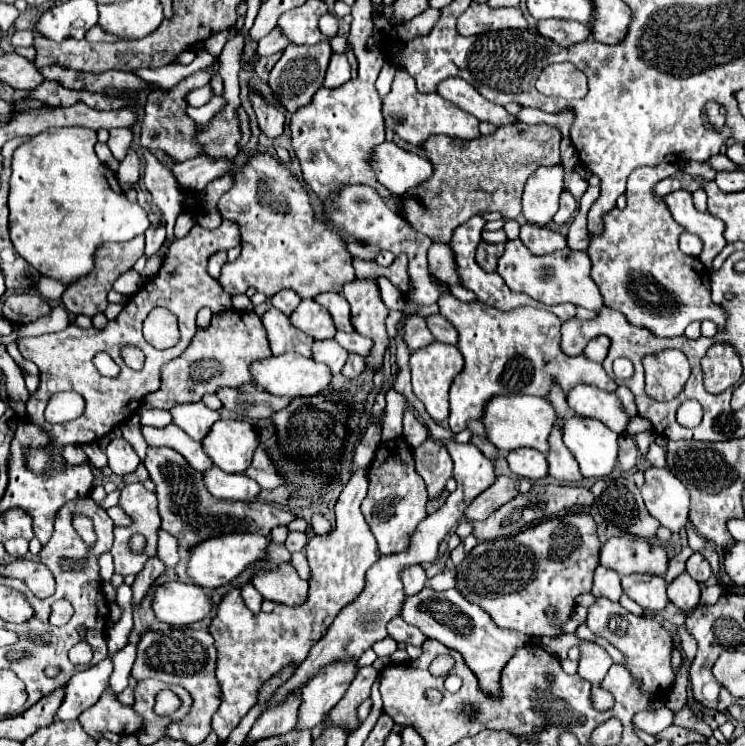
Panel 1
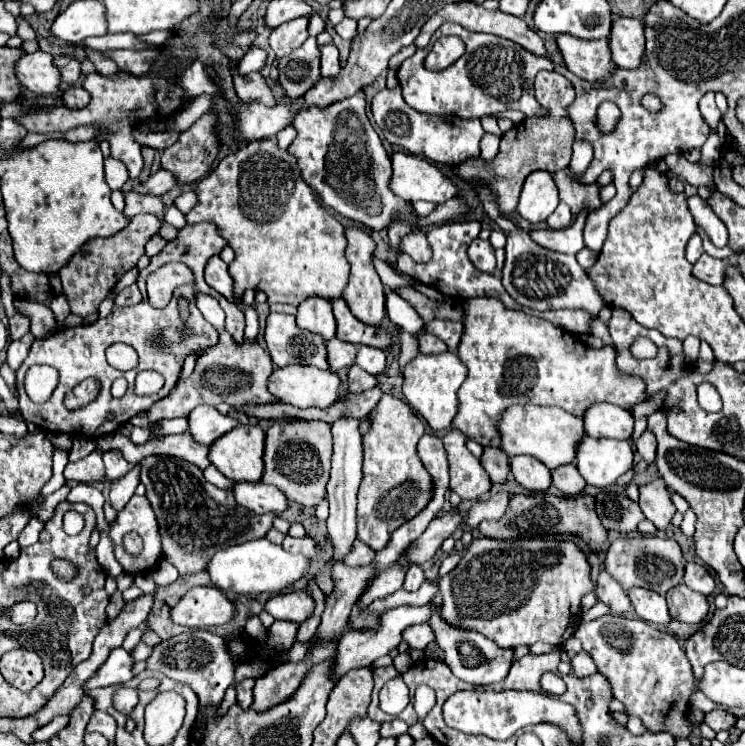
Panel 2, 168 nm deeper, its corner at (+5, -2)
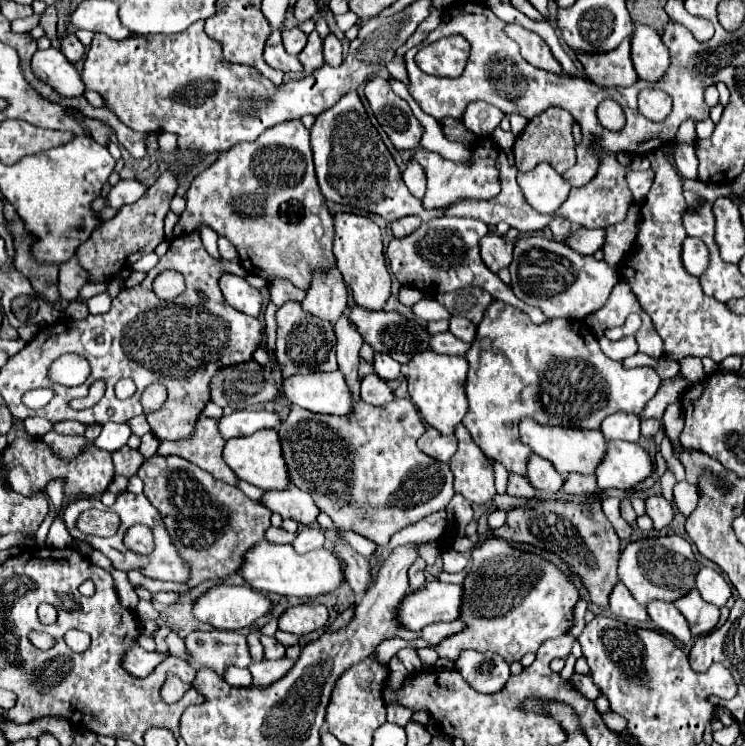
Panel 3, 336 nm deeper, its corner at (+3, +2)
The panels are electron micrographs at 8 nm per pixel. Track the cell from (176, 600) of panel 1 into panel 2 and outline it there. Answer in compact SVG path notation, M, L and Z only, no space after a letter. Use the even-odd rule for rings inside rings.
M197 586L177 602L171 618L175 624L197 630L227 624L235 612L235 602L229 600L223 590L215 586Z

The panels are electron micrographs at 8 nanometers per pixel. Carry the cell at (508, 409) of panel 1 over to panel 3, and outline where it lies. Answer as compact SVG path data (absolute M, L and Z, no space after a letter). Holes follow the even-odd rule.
M523 418L519 422L519 438L527 444L535 454L549 460L561 476L569 472L593 474L595 466L601 462L605 454L605 438L599 430L575 430L575 428L555 428L547 424L535 424L531 418Z

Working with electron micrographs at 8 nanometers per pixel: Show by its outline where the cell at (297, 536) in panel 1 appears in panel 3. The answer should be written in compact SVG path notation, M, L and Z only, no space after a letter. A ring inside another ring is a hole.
M305 526L297 532L297 536L293 540L293 548L295 548L295 552L305 554L305 552L323 548L323 542L325 542L323 530L319 530L317 526Z

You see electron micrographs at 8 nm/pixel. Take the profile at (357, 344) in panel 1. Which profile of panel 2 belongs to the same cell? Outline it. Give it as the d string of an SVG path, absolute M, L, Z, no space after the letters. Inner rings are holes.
M359 346L359 354L355 362L373 376L379 376L385 372L385 352L381 352L379 348Z

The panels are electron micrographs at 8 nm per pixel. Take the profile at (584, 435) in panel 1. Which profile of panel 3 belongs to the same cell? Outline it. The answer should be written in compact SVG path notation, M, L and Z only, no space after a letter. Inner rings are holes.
M609 440L607 456L595 470L601 490L607 488L631 488L651 474L651 456L635 442Z

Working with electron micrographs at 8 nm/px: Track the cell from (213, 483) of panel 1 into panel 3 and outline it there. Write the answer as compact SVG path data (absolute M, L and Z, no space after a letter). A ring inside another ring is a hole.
M295 486L279 492L267 490L261 498L261 504L267 506L271 512L281 514L283 518L293 518L301 524L313 524L319 514L319 508L315 506L311 494Z

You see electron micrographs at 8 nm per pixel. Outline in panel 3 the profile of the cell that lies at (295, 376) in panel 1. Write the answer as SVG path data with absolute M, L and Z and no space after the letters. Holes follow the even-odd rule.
M339 370L289 376L283 380L283 394L289 402L319 414L345 416L351 410L351 394Z

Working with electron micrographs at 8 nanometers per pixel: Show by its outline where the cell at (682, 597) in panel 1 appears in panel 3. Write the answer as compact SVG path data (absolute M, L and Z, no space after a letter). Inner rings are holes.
M693 588L693 592L687 592L687 596L681 596L679 600L675 600L675 608L687 618L693 634L711 632L719 620L719 608L715 608L713 604L707 604L699 596L697 588Z

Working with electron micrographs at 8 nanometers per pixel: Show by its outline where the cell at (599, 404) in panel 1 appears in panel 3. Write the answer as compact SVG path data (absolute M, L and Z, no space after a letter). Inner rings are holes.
M615 412L607 416L607 420L603 420L601 432L607 440L637 442L639 440L639 418L635 414Z

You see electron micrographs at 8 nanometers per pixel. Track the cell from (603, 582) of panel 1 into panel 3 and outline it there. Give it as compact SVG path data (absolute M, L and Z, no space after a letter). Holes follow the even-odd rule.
M617 582L615 588L611 590L609 612L617 618L627 618L627 620L637 620L637 622L649 620L647 610L641 604L635 604L631 592L627 592L627 588L621 582Z

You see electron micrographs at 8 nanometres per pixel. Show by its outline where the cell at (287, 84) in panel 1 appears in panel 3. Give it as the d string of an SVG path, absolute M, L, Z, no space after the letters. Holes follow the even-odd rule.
M317 32L309 34L307 46L299 54L299 62L303 66L303 74L311 74L325 64L323 62L323 40L319 38Z

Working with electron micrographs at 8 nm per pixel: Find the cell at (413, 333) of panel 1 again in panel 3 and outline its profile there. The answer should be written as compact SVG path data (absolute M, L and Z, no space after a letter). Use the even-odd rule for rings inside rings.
M441 332L431 336L429 340L429 348L437 354L457 354L457 356L465 356L465 352L469 350L469 344L457 340L451 332Z

